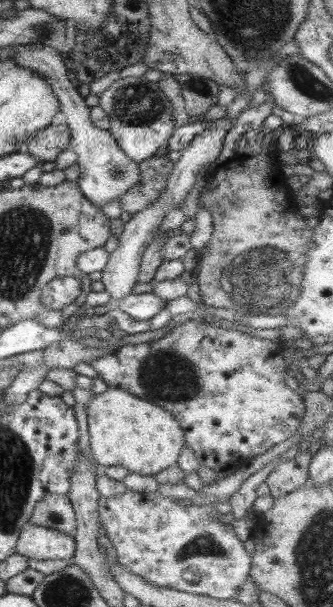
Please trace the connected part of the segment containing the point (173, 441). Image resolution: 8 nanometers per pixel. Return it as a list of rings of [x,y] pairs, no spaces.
[[[108,388],[104,393],[95,394],[89,401],[86,412],[92,455],[102,469],[108,466],[123,466],[129,473],[135,472],[143,476],[156,475],[165,468],[175,465],[186,447],[184,430],[173,414],[148,400],[133,396],[125,389]]]

